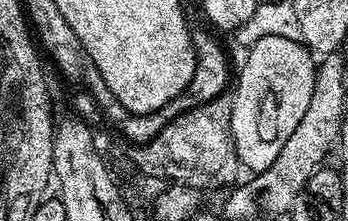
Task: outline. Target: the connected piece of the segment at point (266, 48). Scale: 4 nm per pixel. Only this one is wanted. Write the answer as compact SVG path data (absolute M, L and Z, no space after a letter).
M262 36L262 40L247 47L245 54L248 55L240 79L234 82L230 124L241 167L248 172L259 172L278 160L282 144L298 128L298 120L302 120L314 92L318 62L303 42L286 40L286 36Z

